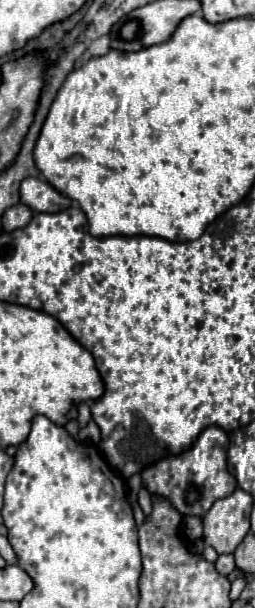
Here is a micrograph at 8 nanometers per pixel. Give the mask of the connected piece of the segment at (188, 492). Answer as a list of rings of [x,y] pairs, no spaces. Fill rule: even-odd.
[[[208,427],[200,433],[194,445],[176,457],[166,457],[142,471],[142,479],[150,493],[166,495],[182,515],[202,517],[216,499],[230,495],[236,489],[236,479],[228,473],[226,463],[228,435],[220,427]]]

